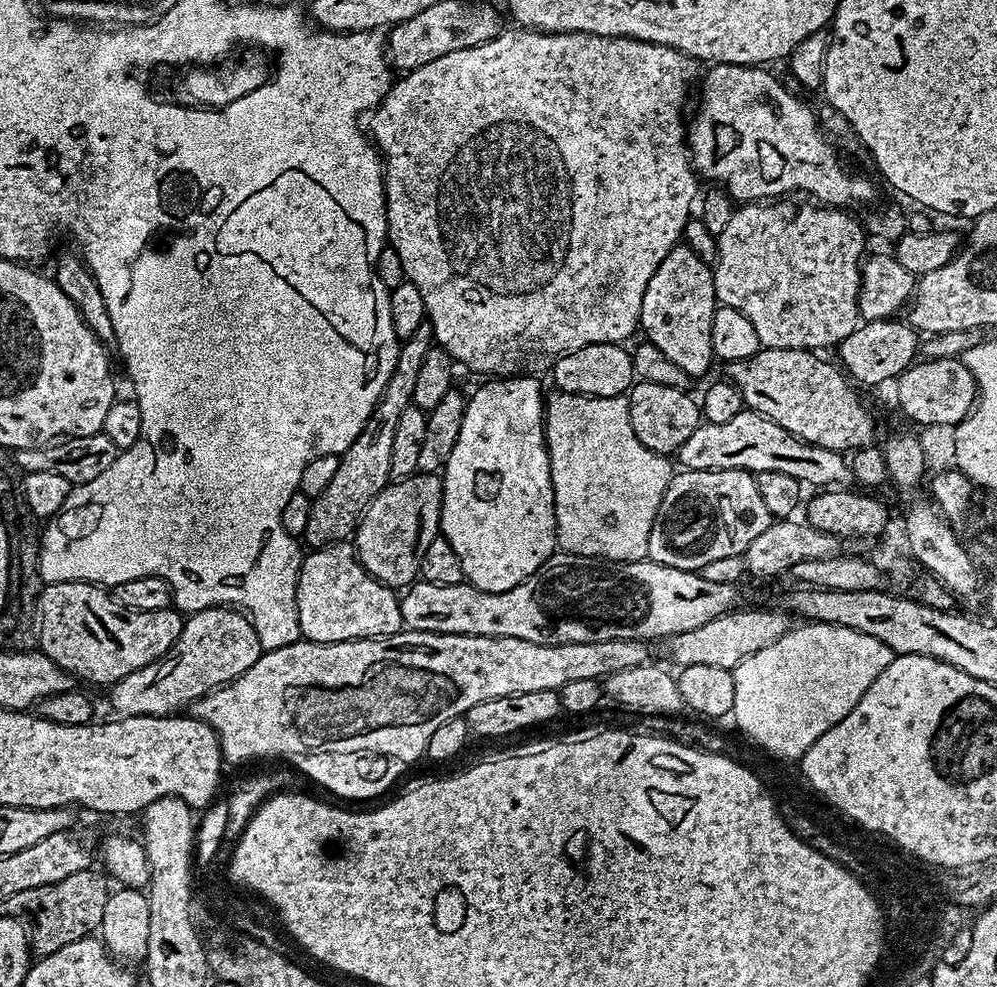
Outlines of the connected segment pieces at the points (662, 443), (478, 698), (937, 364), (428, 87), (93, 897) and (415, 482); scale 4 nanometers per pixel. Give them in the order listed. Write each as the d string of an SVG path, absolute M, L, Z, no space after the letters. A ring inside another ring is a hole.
M640 380L633 383L626 395L630 426L634 426L638 442L642 442L642 446L654 450L660 456L671 457L679 453L682 442L686 442L686 438L690 438L690 434L694 434L694 430L702 423L697 397L694 398L694 395L682 390Z
M401 630L394 633L392 636L379 636L377 640L347 640L346 642L338 642L337 644L316 644L312 640L303 638L295 640L290 646L282 646L281 648L270 648L261 651L258 662L254 662L254 666L250 666L250 670L246 670L246 674L242 674L238 679L232 680L229 684L223 684L221 688L216 688L213 692L208 692L201 700L196 700L190 706L191 715L196 719L206 722L214 730L214 734L220 743L220 755L225 761L228 760L232 764L244 764L247 760L264 760L268 758L272 752L300 752L301 749L380 749L382 752L396 753L396 756L419 761L421 757L428 751L428 743L434 734L434 730L438 730L438 726L442 726L442 722L450 722L450 718L455 716L464 716L474 706L478 706L478 702L486 702L490 698L502 698L503 696L513 696L514 694L530 694L538 690L550 690L555 692L562 686L566 686L566 682L579 682L581 678L590 678L591 680L603 681L605 677L617 674L622 670L630 670L631 667L642 666L649 663L648 656L649 645L642 640L611 640L610 642L570 642L569 644L539 644L538 642L526 642L522 638L498 638L497 636L463 636L462 634L438 634L437 632L413 632L411 630Z
M960 358L921 359L912 363L894 381L896 400L900 408L916 424L944 428L962 423L976 403L977 393L974 378Z
M516 26L516 27L513 27L513 29L514 29L514 30L513 30L513 32L508 32L508 30L504 30L504 31L501 31L501 33L500 33L500 35L498 35L498 36L495 36L495 37L494 37L494 39L492 39L492 40L491 40L491 41L490 41L490 42L486 42L486 43L485 43L485 44L483 44L483 45L482 45L482 46L470 46L470 47L469 47L469 48L467 48L467 49L466 49L466 50L454 50L454 54L442 54L442 58L434 58L434 62L426 62L426 66L422 66L422 67L421 67L421 68L413 68L413 69L411 69L411 71L409 71L409 72L408 72L408 73L407 73L407 74L404 74L404 75L401 75L401 76L404 76L404 77L402 77L402 78L401 78L401 80L400 80L400 77L399 77L399 79L397 79L397 80L396 80L396 81L395 81L395 83L393 83L393 85L392 85L392 87L391 87L391 88L389 88L389 90L388 90L388 92L387 92L387 94L385 94L385 96L384 96L384 101L383 101L383 102L382 102L382 103L380 103L380 104L379 104L379 106L377 106L377 107L376 107L376 108L375 108L375 110L374 110L374 111L373 111L373 112L372 112L372 113L371 113L371 116L370 116L370 119L372 119L372 132L371 132L371 128L370 128L370 136L371 136L371 139L372 139L372 140L373 140L373 141L374 141L374 143L375 143L375 145L376 145L376 147L377 147L377 149L379 149L379 151L380 151L380 152L381 152L381 153L382 153L382 163L383 163L383 165L384 165L384 202L385 202L385 204L387 204L387 205L388 205L388 238L387 238L387 243L388 243L388 244L389 244L389 245L390 245L390 247L391 247L391 248L393 248L393 249L394 249L394 250L398 250L398 259L399 259L399 260L401 260L401 262L402 262L402 270L403 270L403 271L404 271L404 279L405 279L405 281L407 281L407 283L409 283L409 284L413 284L413 285L414 285L414 286L418 286L418 291L419 291L419 292L421 292L421 294L422 294L422 302L423 302L423 303L424 303L424 311L425 311L425 313L426 313L426 320L427 320L427 323L429 323L429 324L431 324L431 326L432 326L432 334L433 334L433 337L434 337L434 340L435 340L435 343L436 343L436 344L437 344L437 345L439 345L439 347L441 347L441 348L443 348L443 349L444 349L444 351L445 351L445 352L447 352L447 353L448 353L448 355L449 355L449 356L451 356L451 357L452 357L452 359L453 359L453 361L456 361L456 362L459 362L459 363L460 363L460 360L461 360L461 362L462 362L462 363L464 363L464 364L465 364L465 366L466 366L466 367L468 367L468 368L469 368L469 370L470 370L470 371L472 371L472 372L481 372L481 374L482 374L482 375L484 375L484 378L503 378L503 377L506 377L506 376L523 376L523 375L525 375L525 374L541 374L541 373L540 373L540 372L544 372L544 373L547 373L547 372L548 372L548 371L549 371L549 369L551 369L551 367L552 367L552 365L553 365L553 364L555 364L555 363L556 363L556 360L557 360L557 359L558 359L558 358L559 358L559 357L560 357L560 356L563 356L563 355L564 355L564 353L565 353L565 352L573 352L573 351L574 351L574 350L578 350L578 349L579 349L579 348L581 348L581 347L582 347L582 346L586 346L586 345L587 345L587 344L619 344L619 343L621 343L621 342L624 342L624 341L627 341L627 339L626 339L626 338L627 338L627 336L632 336L632 335L634 335L634 334L635 334L635 332L638 332L638 329L639 329L639 328L640 328L640 315L641 315L641 314L642 314L642 294L646 294L646 286L647 286L647 285L648 285L648 283L649 283L649 282L650 282L650 278L654 278L654 270L658 270L658 266L662 266L662 258L666 258L666 254L667 254L667 253L668 253L668 251L669 251L669 250L670 250L670 249L672 249L672 248L674 248L674 247L676 247L676 245L677 245L677 244L679 244L679 243L681 243L681 240L682 240L682 237L683 237L683 235L684 235L684 227L685 227L685 226L687 226L687 225L688 225L688 222L689 222L689 219L690 219L690 213L688 213L688 211L690 211L690 210L691 210L691 208L692 208L692 211L693 211L693 208L694 208L694 205L695 205L695 204L696 204L696 203L697 203L697 200L698 200L698 192L697 192L697 196L696 196L696 183L698 183L698 177L697 177L697 174L696 174L696 169L695 169L695 168L693 168L693 167L692 167L692 161L691 161L691 159L690 159L690 153L689 153L689 150L688 150L688 146L687 146L687 143L686 143L686 116L685 116L685 120L684 120L684 99L686 99L686 98L687 98L687 96L688 96L688 83L690 83L690 82L691 82L691 80L692 80L692 79L694 79L694 80L693 80L693 81L695 81L695 80L696 80L696 79L697 79L697 76L696 76L696 67L698 67L698 64L697 64L697 61L696 61L696 60L695 60L695 59L693 59L693 57L691 57L691 56L685 56L685 55L684 55L684 53L682 53L682 52L680 52L680 51L679 51L679 50L678 50L678 49L676 49L676 48L671 48L671 47L670 47L670 46L662 46L662 45L661 45L661 44L655 44L655 43L654 43L654 42L646 42L646 41L645 41L645 40L635 40L635 39L634 39L634 38L630 38L630 37L629 37L629 36L599 36L599 35L598 35L598 34L586 34L586 33L585 33L585 32L537 32L537 31L535 31L535 30L533 30L533 29L531 29L531 28L521 28L521 27L519 27L519 26ZM492 212L494 212L494 214L500 214L500 216L502 216L502 214L506 214L506 212L508 212L508 214L512 214L512 216L516 216L516 228L512 228L512 226L504 226L504 228L492 228L492 226L490 226L490 222L488 222L488 216L492 216Z
M89 867L78 874L70 874L70 878L62 878L62 882L14 894L8 900L6 912L19 920L20 925L28 931L28 943L33 953L37 957L49 956L62 950L62 946L70 946L70 942L78 942L99 929L106 914L110 891L110 884L107 883L109 884L109 881L103 871L95 872Z
M417 474L393 479L372 499L370 506L364 511L364 517L356 526L354 547L356 559L375 580L381 580L393 590L404 590L419 577L422 554L426 554L430 542L434 542L434 538L441 535L440 507L443 493L444 482L439 475Z

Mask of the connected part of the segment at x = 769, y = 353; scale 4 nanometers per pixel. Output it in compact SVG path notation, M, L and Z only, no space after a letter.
M761 347L760 351L754 353L750 358L727 361L726 376L740 391L745 405L751 411L778 422L778 426L782 426L782 430L794 434L805 444L813 444L841 454L848 454L853 450L871 445L876 440L874 439L876 420L872 417L871 410L864 408L859 394L855 392L857 389L850 383L849 377L833 361L832 365L830 361L823 360L820 356L823 355L807 348L782 350L781 348Z

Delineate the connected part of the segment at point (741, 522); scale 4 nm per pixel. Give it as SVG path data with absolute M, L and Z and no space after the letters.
M680 470L673 475L658 506L658 514L654 518L654 526L648 539L647 559L662 566L699 572L702 566L707 566L718 558L743 556L750 542L773 521L770 510L766 510L766 505L762 502L762 494L758 494L758 482L753 473L746 470Z

